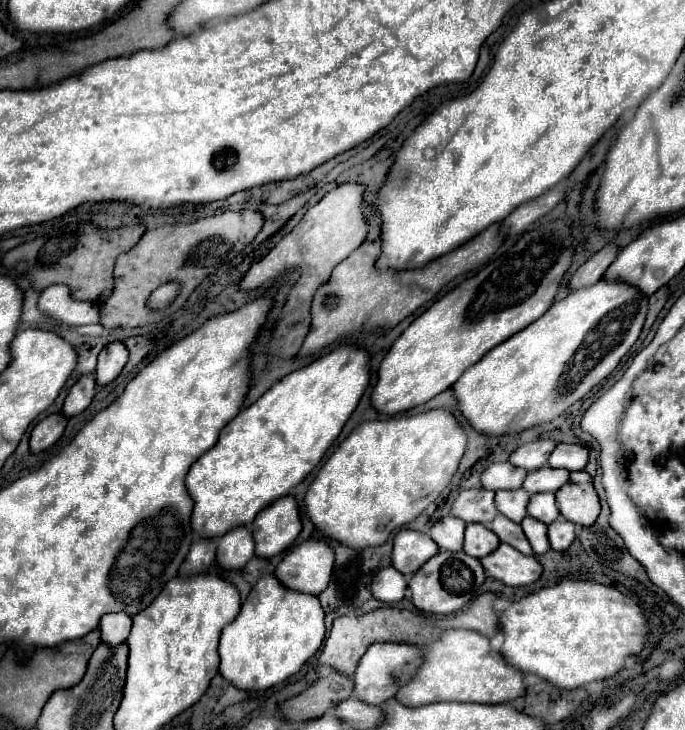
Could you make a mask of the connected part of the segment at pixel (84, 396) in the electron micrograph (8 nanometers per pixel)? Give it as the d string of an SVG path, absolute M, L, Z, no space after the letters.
M81 375L81 379L67 393L63 413L67 417L73 417L73 415L85 411L89 407L89 403L93 401L93 395L95 395L95 377L93 375Z

